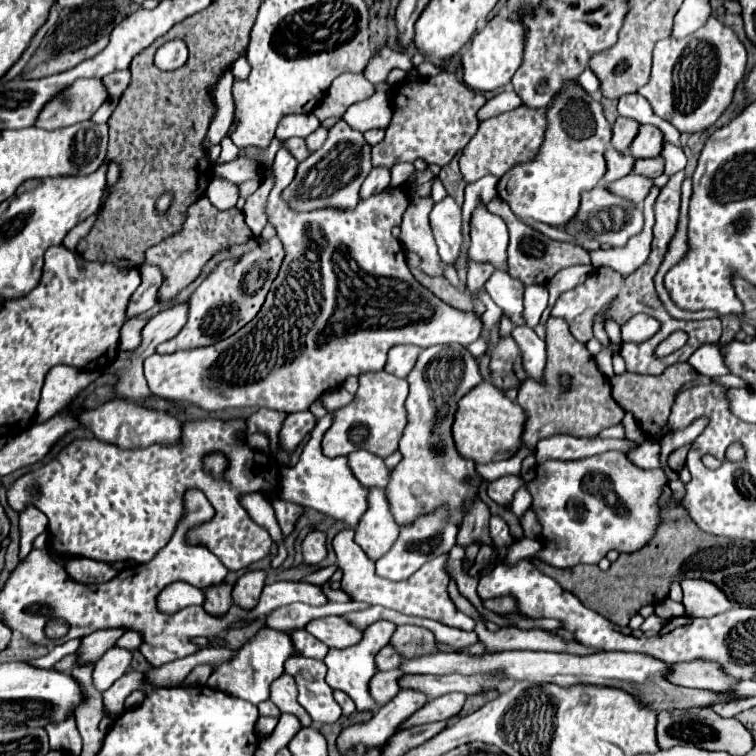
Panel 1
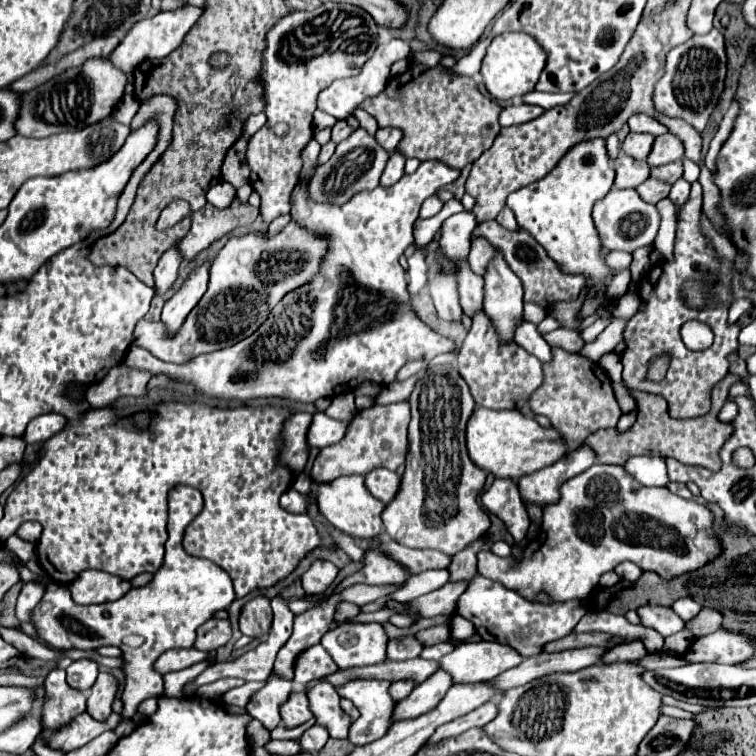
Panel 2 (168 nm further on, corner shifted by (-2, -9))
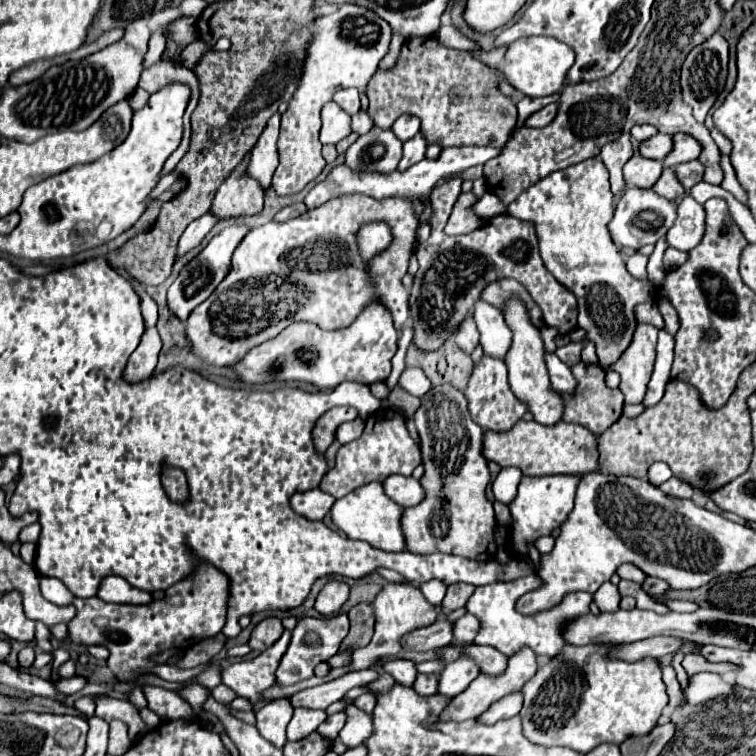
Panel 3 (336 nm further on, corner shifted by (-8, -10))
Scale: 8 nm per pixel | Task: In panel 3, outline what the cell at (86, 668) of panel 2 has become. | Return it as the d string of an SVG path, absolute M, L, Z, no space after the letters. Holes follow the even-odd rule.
M71 676L71 678L57 678L57 680L51 680L55 684L55 690L61 692L61 694L75 694L79 690L83 690L87 686L87 680L83 676Z

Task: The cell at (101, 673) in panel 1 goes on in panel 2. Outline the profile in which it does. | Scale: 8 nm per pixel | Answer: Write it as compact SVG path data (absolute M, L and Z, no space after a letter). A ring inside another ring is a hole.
M99 673L95 685L91 687L89 695L87 695L87 713L91 713L91 717L95 719L107 719L111 713L111 705L117 697L119 691L119 681L117 677L113 677L111 673Z

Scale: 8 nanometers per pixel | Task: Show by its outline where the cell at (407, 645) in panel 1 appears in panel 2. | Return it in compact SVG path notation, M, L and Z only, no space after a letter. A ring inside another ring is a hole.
M447 623L437 625L437 627L423 629L423 631L415 633L415 639L417 639L421 645L425 645L425 647L435 645L435 643L439 643L439 641L447 641L447 639L449 639L449 629L447 629Z

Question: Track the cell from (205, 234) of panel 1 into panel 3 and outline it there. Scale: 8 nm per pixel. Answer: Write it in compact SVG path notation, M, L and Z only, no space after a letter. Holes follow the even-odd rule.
M249 152L241 160L237 168L223 180L213 200L213 214L219 218L229 216L243 216L243 214L257 214L263 208L263 188L255 178L247 174Z

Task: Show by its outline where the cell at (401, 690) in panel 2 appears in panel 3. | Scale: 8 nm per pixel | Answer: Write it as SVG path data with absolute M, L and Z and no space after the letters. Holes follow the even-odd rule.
M419 674L417 682L413 684L417 694L421 694L421 696L437 694L437 686L439 686L439 674Z

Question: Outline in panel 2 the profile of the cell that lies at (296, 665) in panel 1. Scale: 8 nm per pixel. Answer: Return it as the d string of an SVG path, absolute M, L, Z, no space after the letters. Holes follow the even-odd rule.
M321 677L313 683L313 687L307 689L309 709L317 721L317 725L325 727L329 731L329 737L345 739L351 719L349 715L339 707L339 695L335 687L327 681L327 677Z

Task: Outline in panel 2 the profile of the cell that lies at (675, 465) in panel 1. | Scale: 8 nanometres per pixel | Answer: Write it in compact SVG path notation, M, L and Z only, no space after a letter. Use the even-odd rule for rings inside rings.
M727 375L723 381L719 381L719 385L713 387L713 405L711 405L709 413L703 417L693 417L693 419L673 419L669 415L669 403L665 397L631 389L631 397L637 403L635 425L623 435L617 435L615 429L597 431L595 435L587 437L585 443L595 449L599 463L621 465L625 459L629 459L633 455L649 455L673 458L681 463L687 463L687 465L701 465L705 469L718 472L721 469L721 461L717 457L717 451L719 451L719 445L723 445L723 439L727 439L731 435L731 423L717 421L717 413L723 407L723 403L727 401L729 387L735 381L739 381L735 375Z

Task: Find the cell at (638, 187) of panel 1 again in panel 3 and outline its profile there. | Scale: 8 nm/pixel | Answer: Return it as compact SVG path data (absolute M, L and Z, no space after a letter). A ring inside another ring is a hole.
M665 168L663 170L663 174L657 180L657 186L653 186L653 190L657 190L657 194L661 194L661 196L665 196L669 200L677 200L679 196L685 194L685 190L683 190L681 182L677 180L673 168Z

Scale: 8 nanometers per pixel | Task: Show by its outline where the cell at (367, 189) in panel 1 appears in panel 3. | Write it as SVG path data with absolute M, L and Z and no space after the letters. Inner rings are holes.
M415 134L411 140L407 140L403 144L403 158L399 162L399 168L409 168L413 164L417 164L419 160L425 158L425 150L427 150L427 140L423 134Z

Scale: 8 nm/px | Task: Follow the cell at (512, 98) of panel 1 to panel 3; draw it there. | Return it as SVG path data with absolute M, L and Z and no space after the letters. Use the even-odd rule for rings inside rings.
M553 102L549 106L545 106L543 110L539 110L537 114L533 114L527 122L527 126L547 126L553 122L553 118L557 116L557 108L559 108L559 102Z

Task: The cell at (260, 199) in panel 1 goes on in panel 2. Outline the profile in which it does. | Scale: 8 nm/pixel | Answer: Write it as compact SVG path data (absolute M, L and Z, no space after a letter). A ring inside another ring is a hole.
M323 3L313 11L289 11L289 19L297 23L283 23L283 17L267 31L265 51L261 63L263 99L267 123L249 139L247 163L249 163L249 183L261 195L261 217L269 225L279 215L287 215L291 209L289 197L297 185L297 175L301 169L301 149L313 137L313 111L317 107L317 95L329 87L333 81L343 77L353 77L359 73L363 63L371 57L377 47L377 23L363 9L347 3Z

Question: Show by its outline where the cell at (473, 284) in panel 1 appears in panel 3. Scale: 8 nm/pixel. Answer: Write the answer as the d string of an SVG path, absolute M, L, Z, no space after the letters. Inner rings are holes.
M483 356L479 364L475 364L475 370L471 374L469 386L465 390L465 398L469 402L469 412L471 418L483 428L483 430L493 430L493 432L507 432L515 426L515 422L521 420L521 416L527 412L527 406L521 404L515 394L509 388L507 382L507 370L505 370L505 362L497 360L497 358L489 358Z

